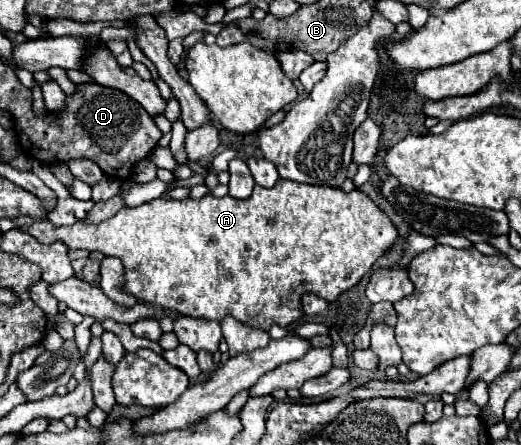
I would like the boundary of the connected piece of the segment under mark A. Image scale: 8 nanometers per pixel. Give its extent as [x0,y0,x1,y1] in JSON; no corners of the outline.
[23,179,397,331]

